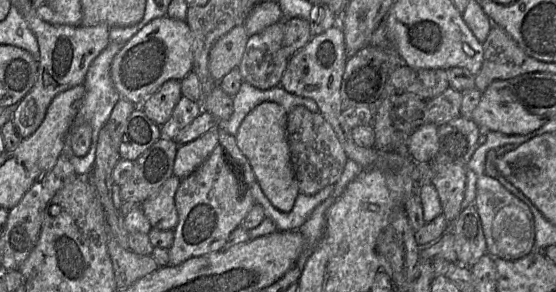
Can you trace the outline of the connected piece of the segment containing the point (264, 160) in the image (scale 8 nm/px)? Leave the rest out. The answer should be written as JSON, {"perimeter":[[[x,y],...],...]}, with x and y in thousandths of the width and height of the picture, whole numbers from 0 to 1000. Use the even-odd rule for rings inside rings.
{"perimeter":[[[473,349],[439,404],[423,462],[424,490],[446,545],[460,620],[486,695],[507,726],[520,726],[525,716],[540,661],[516,483],[516,390],[504,356]]]}

